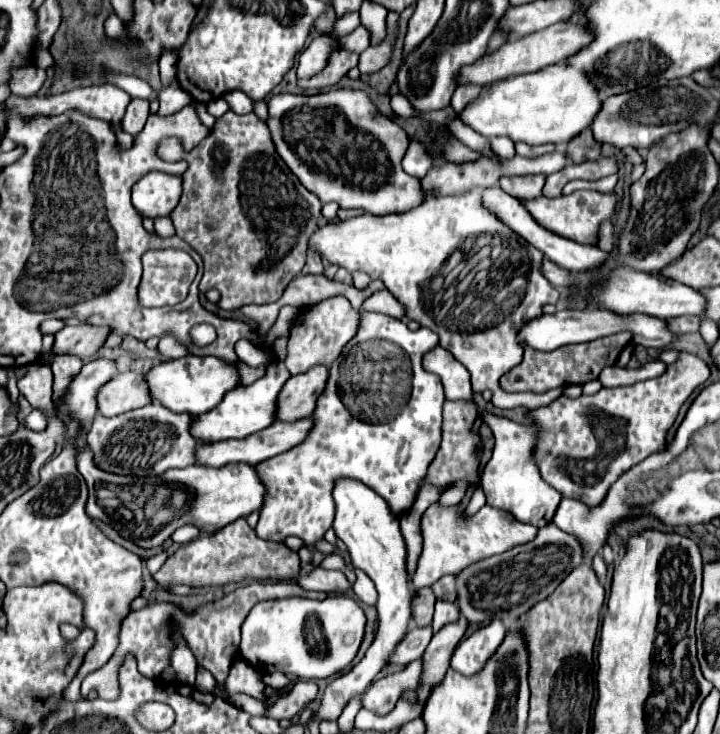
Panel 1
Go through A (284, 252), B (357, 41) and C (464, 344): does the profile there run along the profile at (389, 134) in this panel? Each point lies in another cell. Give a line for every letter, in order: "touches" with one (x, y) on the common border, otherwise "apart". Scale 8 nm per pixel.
A: touches (288, 166)
B: apart
C: touches (397, 212)

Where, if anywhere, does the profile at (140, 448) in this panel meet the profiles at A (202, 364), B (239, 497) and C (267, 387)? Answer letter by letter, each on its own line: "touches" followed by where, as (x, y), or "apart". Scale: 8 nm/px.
A: touches (170, 409)
B: touches (187, 466)
C: touches (191, 434)

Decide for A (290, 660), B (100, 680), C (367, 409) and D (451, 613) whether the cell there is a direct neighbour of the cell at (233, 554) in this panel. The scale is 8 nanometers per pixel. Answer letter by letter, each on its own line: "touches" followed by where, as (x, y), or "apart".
A: apart
B: touches (274, 580)
C: touches (265, 538)
D: apart

